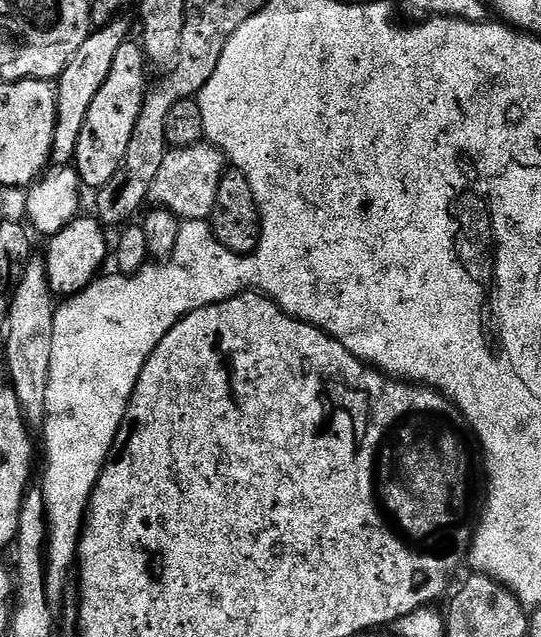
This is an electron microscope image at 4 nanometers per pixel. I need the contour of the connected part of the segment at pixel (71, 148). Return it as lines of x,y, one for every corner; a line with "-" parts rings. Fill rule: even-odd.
128,18
112,19
105,27
96,28
83,45
79,45
79,53
63,69
56,80
57,92
57,124
53,138
53,154
51,163
54,168
70,166
77,158
79,133
83,133
83,121
87,121
87,113
91,109
91,101
95,101
95,93
103,89
103,81
107,81
107,73
111,73
111,65
119,54
119,49
130,38

